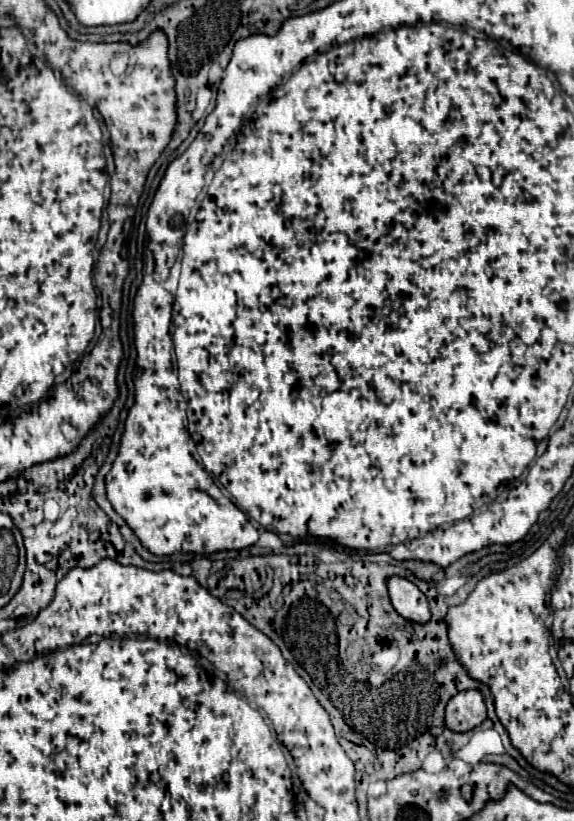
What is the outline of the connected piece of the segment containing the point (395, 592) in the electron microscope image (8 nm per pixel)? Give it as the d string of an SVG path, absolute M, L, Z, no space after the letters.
M392 577L388 581L390 589L390 601L394 609L408 621L426 623L430 619L430 607L426 595L408 579L404 577Z

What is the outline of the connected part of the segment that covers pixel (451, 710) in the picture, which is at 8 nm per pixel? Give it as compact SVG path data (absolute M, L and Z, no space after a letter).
M478 689L460 691L446 705L446 727L458 733L472 731L486 719L484 697Z

